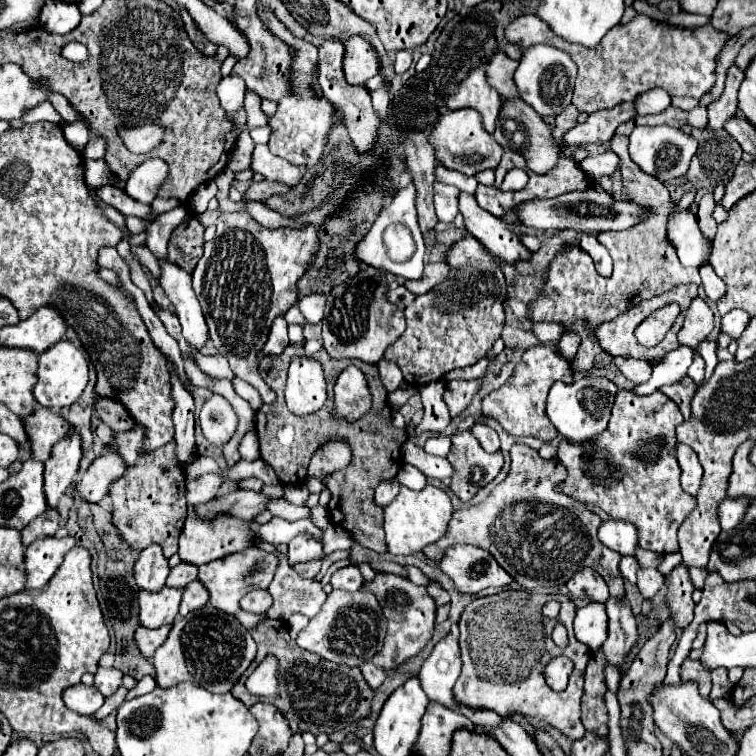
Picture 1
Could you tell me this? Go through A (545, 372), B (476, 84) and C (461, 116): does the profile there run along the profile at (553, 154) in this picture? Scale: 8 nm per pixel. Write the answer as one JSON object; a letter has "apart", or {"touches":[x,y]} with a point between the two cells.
{"A":"apart","B":{"touches":[497,117]},"C":{"touches":[497,142]}}

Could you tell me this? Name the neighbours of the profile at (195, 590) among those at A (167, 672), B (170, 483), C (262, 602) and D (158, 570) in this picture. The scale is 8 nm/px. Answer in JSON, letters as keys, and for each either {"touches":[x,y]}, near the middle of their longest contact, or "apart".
{"A":{"touches":[192,611]},"B":"apart","C":"apart","D":"apart"}

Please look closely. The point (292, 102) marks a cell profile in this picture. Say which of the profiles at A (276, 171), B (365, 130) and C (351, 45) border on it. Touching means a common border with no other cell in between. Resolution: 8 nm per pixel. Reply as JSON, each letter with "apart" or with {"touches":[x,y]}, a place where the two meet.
{"A":{"touches":[282,157]},"B":{"touches":[329,102]},"C":"apart"}

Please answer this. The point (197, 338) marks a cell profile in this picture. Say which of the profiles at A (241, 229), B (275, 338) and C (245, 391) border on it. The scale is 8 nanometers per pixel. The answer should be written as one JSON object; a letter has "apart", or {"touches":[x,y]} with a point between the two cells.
{"A":{"touches":[200,304]},"B":"apart","C":"apart"}

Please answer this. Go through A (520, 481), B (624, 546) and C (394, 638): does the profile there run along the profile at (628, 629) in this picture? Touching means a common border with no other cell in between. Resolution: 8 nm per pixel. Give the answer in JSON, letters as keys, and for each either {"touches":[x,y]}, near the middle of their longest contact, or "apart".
{"A":{"touches":[616,597]},"B":"apart","C":"apart"}

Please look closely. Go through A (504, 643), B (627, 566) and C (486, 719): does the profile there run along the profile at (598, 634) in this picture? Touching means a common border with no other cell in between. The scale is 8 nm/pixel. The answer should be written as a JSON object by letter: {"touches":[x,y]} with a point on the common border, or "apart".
{"A":{"touches":[575,634]},"B":"apart","C":"apart"}

